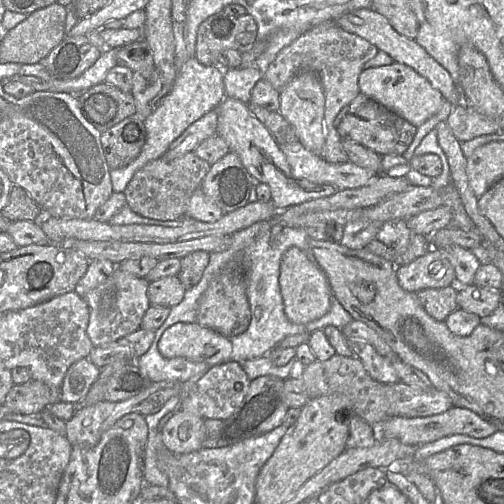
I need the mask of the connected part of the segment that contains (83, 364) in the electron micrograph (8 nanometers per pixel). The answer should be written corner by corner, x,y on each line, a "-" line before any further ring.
82,358
67,370
61,385
61,400
78,404
87,395
91,386
99,378
100,368
88,358

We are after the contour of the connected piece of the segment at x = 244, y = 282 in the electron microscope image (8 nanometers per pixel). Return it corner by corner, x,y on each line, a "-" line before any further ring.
243,250
211,280
199,300
196,321
198,324
229,339
247,330
251,320
251,310
247,296
250,268
249,253

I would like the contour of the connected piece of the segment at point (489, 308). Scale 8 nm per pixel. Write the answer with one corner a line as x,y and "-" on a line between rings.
475,284
458,287
458,307
477,314
480,318
490,315
502,302
502,292

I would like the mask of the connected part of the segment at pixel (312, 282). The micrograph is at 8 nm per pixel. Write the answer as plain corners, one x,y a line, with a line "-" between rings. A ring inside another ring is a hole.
297,247
283,254
279,284
287,318
295,324
306,324
324,316
330,309
333,296
324,271
308,255

